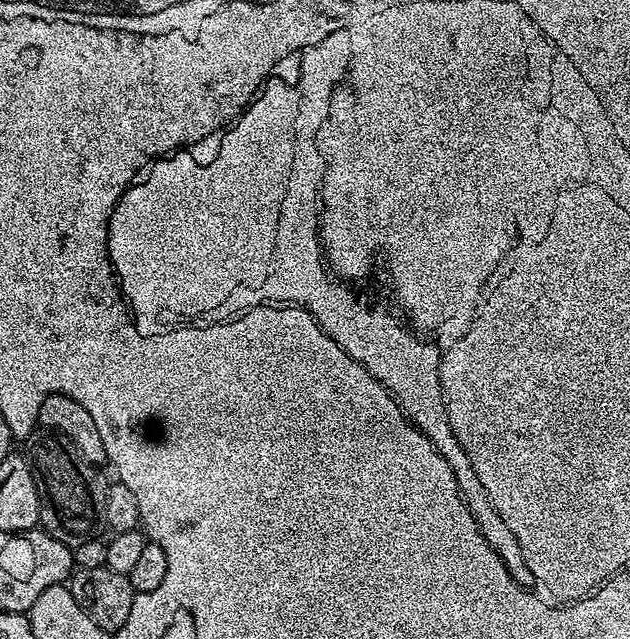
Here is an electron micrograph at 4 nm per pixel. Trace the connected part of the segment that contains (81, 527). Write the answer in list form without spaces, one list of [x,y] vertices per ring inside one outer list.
[[[35,431],[24,445],[23,456],[29,462],[35,487],[39,491],[40,524],[44,532],[70,547],[98,540],[101,532],[107,529],[107,481],[97,474],[100,473],[98,466],[85,461],[68,437],[52,431]]]

